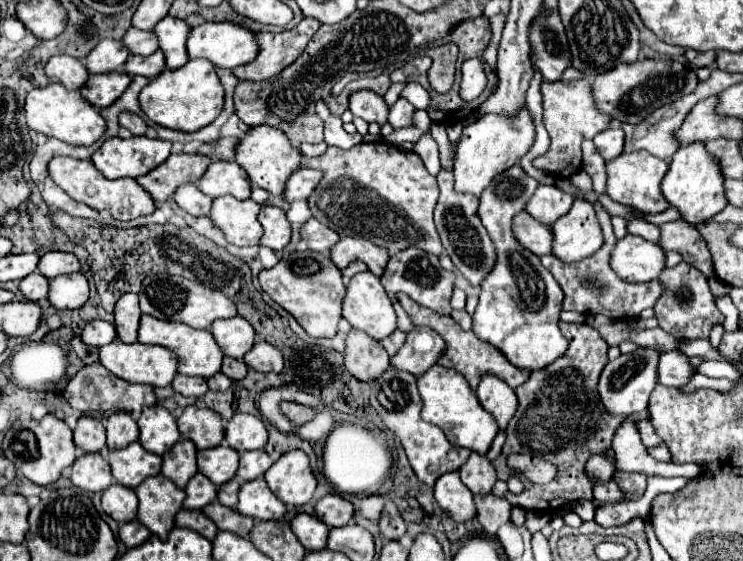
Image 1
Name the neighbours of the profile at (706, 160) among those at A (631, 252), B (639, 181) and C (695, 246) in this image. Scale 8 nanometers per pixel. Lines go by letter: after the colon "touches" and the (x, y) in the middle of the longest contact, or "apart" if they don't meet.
A: apart
B: touches (660, 186)
C: touches (688, 223)

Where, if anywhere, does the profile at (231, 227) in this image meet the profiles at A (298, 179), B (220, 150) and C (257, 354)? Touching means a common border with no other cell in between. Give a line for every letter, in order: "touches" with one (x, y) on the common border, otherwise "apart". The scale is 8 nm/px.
A: apart
B: apart
C: apart

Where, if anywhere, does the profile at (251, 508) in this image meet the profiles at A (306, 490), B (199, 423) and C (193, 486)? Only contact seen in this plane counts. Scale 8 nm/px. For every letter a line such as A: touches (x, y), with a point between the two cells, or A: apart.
A: touches (274, 493)
B: apart
C: apart

